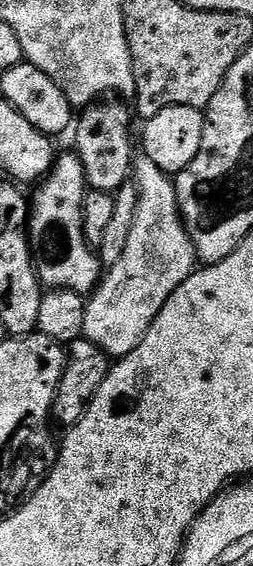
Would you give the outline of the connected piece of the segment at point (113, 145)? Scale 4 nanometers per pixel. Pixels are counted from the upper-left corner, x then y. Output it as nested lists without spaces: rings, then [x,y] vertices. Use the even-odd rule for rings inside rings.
[[[103,99],[94,105],[86,106],[78,114],[73,125],[75,146],[73,152],[81,159],[85,179],[91,189],[105,191],[114,195],[126,181],[133,177],[133,152],[131,153],[131,117],[130,108],[122,105],[119,99]]]

